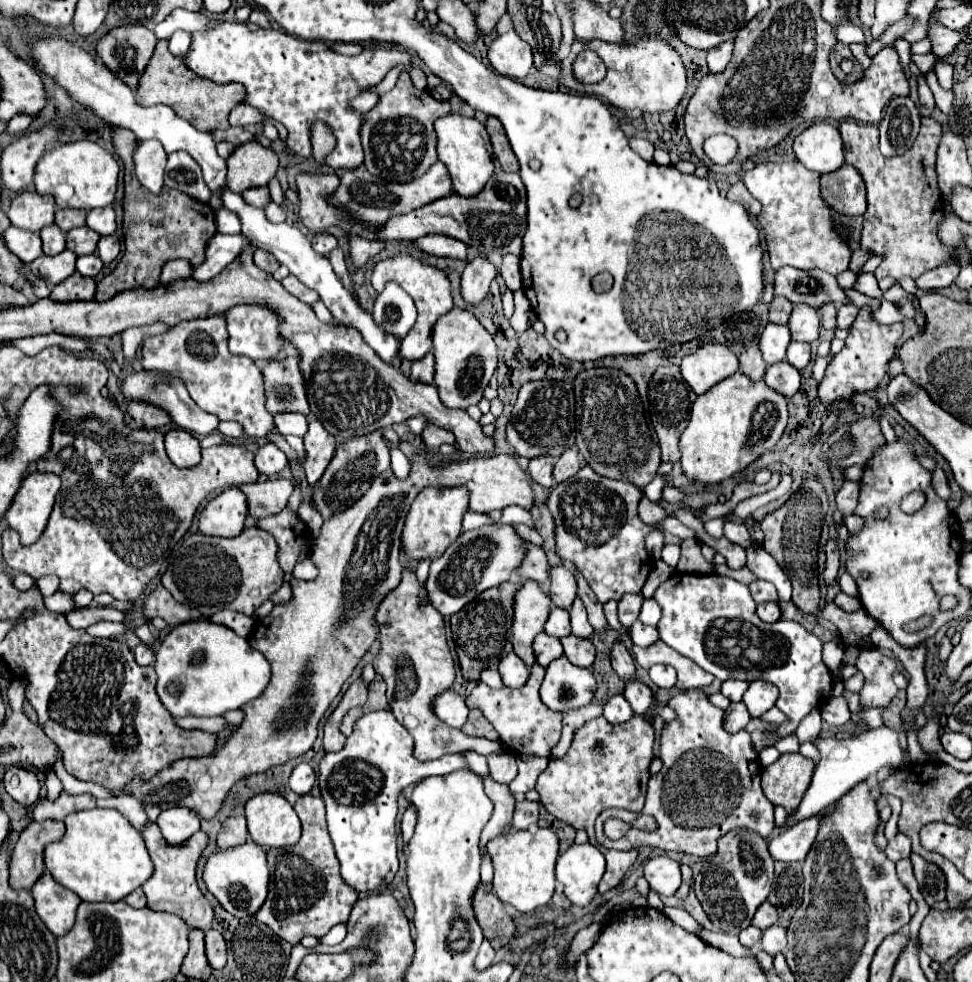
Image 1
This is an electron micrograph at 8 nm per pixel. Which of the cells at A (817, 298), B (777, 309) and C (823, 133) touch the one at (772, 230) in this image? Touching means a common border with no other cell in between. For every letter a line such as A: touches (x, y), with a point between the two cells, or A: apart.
A: touches (807, 269)
B: apart
C: touches (806, 167)

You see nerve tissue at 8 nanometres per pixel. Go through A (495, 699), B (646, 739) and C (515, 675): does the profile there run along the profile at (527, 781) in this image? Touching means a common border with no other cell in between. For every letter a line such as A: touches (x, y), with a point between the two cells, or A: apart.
A: touches (532, 755)
B: touches (542, 772)
C: apart

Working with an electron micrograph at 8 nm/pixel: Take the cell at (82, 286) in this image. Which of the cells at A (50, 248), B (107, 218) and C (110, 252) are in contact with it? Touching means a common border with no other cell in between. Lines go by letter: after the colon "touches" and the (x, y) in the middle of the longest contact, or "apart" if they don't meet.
A: apart
B: apart
C: apart

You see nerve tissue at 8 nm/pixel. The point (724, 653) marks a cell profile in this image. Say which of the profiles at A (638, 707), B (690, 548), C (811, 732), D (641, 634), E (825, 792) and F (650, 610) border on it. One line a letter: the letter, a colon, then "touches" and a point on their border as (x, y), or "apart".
A: apart
B: touches (693, 573)
C: touches (804, 717)
D: touches (658, 632)
E: apart
F: touches (660, 608)

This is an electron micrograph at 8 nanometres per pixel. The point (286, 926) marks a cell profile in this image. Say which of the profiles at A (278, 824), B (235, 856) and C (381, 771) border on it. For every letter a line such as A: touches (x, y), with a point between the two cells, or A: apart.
A: touches (299, 836)
B: touches (268, 883)
C: touches (335, 850)

